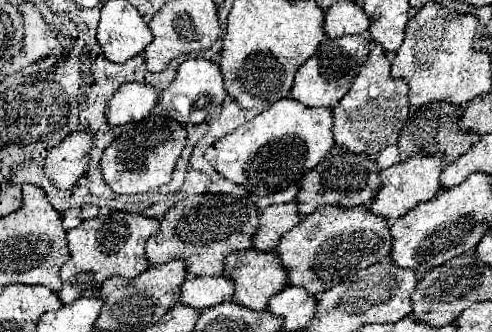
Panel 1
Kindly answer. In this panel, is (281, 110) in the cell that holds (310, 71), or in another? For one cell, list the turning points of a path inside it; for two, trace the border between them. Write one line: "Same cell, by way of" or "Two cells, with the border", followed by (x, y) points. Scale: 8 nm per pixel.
Two cells, with the border (288, 97), (296, 99), (296, 101), (299, 101), (300, 103), (302, 103), (302, 105), (305, 105), (309, 108), (327, 107), (332, 110)

